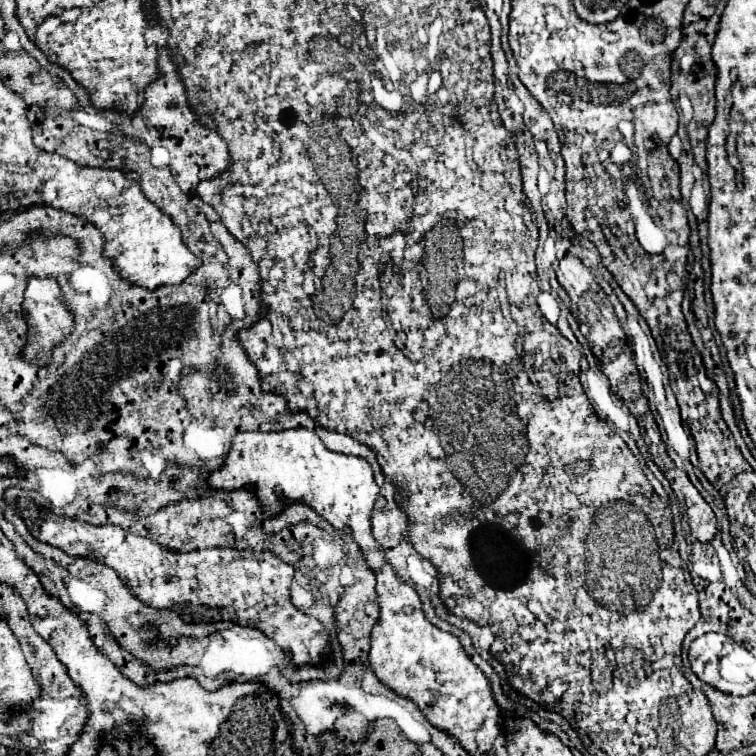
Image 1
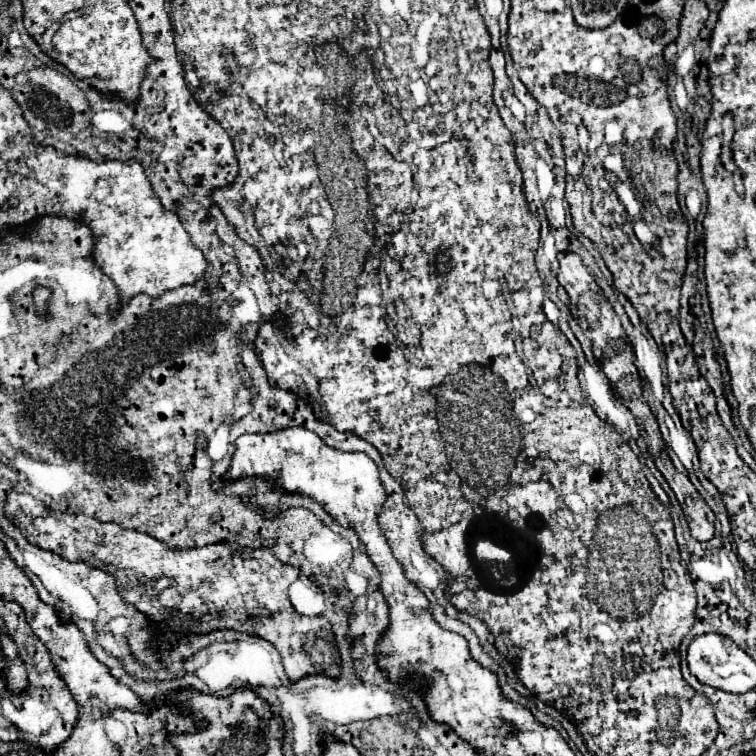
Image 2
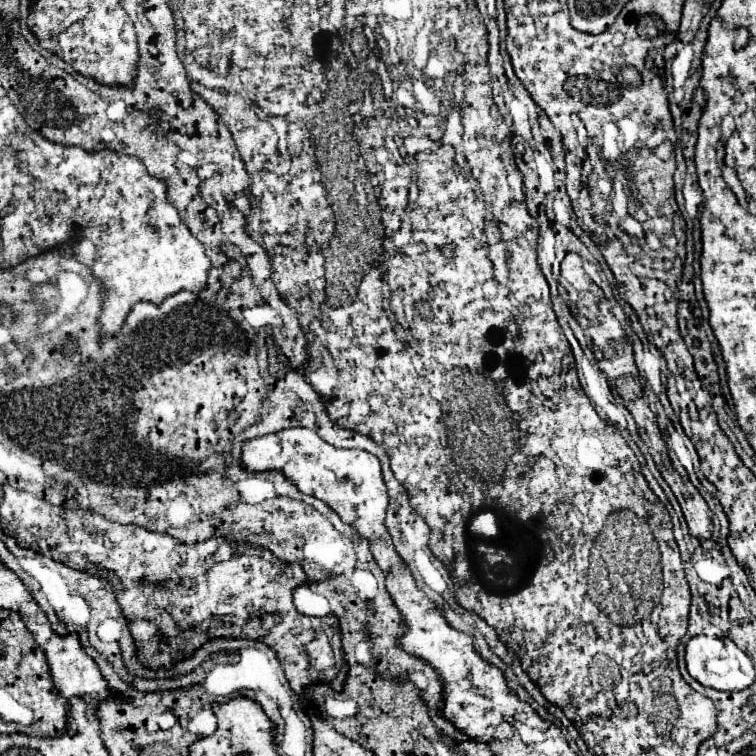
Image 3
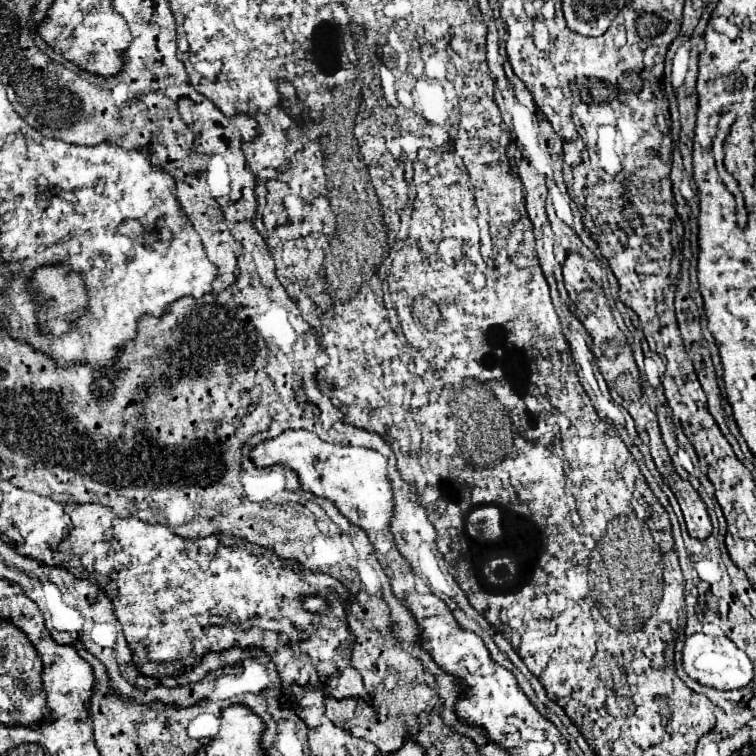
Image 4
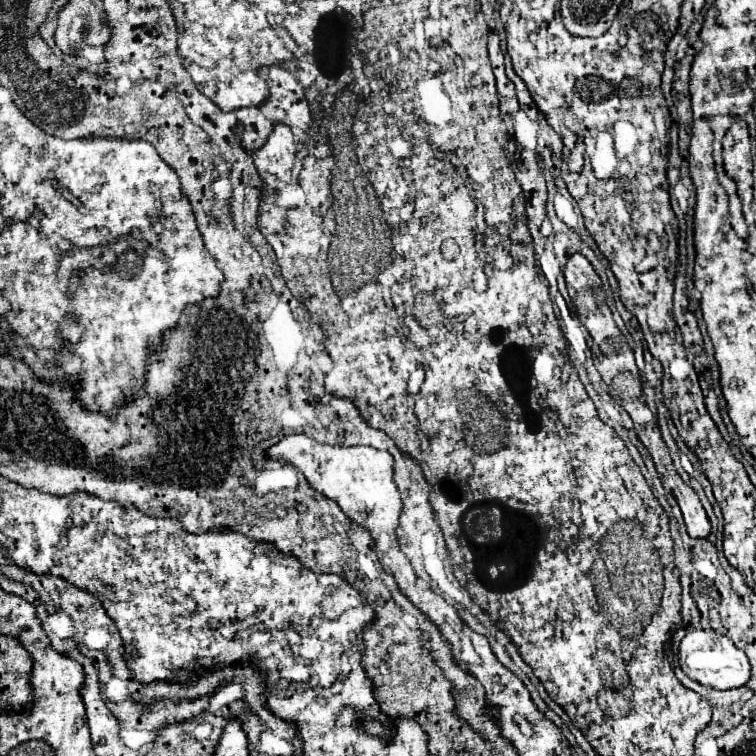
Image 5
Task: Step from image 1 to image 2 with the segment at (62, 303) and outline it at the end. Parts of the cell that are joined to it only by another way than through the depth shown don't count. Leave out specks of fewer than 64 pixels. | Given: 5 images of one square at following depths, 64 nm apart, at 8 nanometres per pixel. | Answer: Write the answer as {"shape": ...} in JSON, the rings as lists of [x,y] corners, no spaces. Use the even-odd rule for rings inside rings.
{"shape":[[[36,286],[32,290],[32,298],[34,298],[34,306],[36,306],[36,314],[38,316],[46,316],[46,306],[48,306],[48,298],[50,298],[50,290],[44,286]]]}

